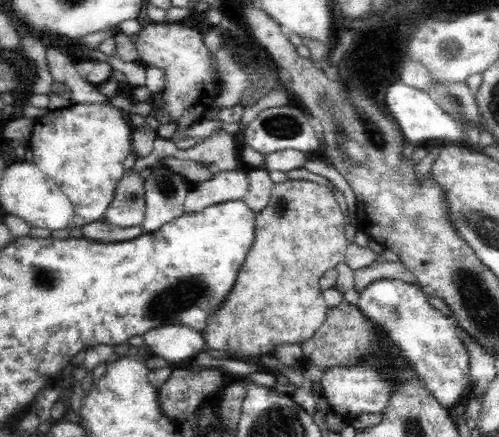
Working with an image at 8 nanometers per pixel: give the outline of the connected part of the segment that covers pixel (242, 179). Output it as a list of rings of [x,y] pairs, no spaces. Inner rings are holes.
[[[243,166],[237,171],[217,171],[211,180],[198,182],[185,198],[184,213],[197,214],[218,202],[243,200],[248,190],[247,173],[251,169]]]

